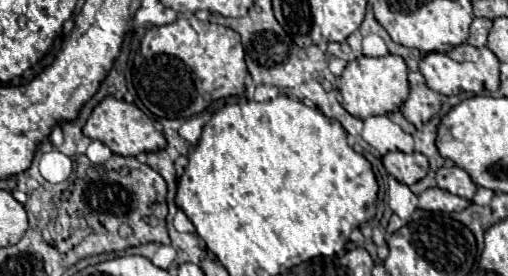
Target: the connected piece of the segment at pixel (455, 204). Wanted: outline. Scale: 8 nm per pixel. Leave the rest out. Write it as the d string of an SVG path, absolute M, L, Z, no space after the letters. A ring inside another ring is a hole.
M427 188L419 196L419 208L421 210L433 210L433 212L459 212L467 208L469 202L465 198L459 198L455 194L449 194L441 188Z

